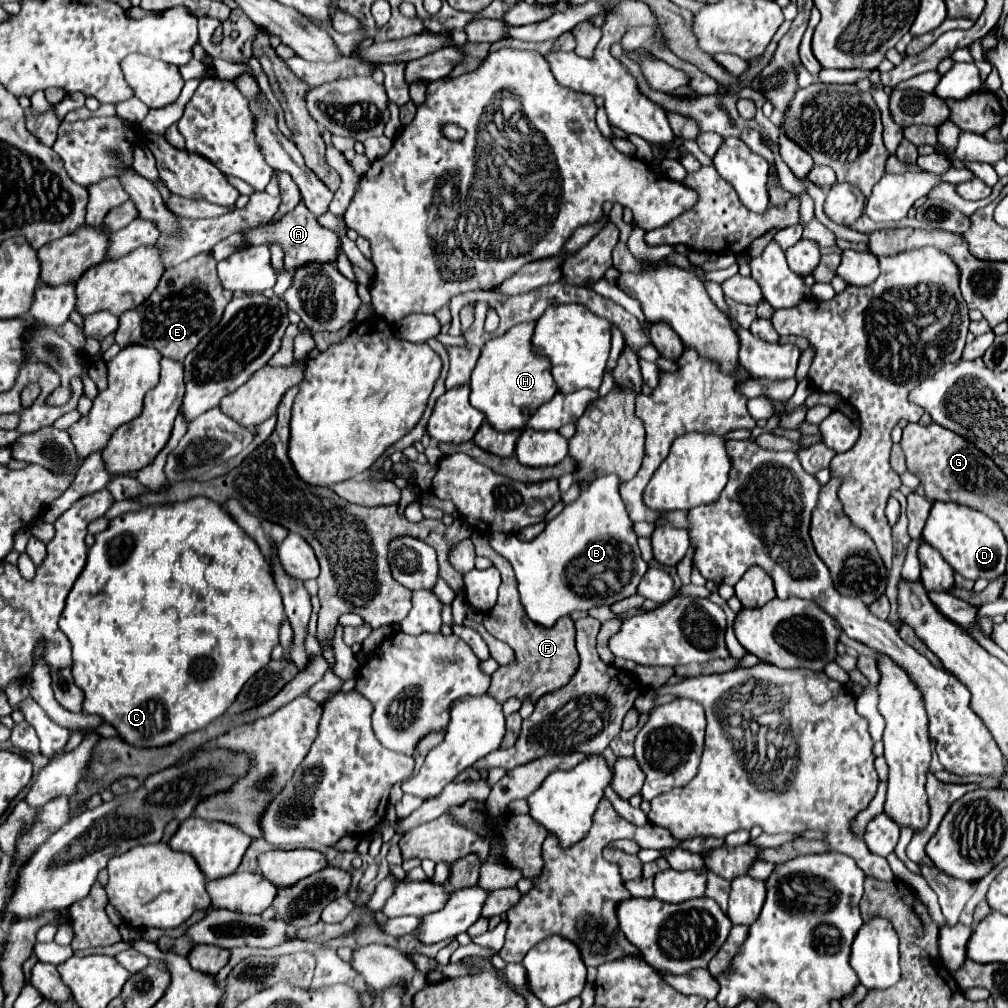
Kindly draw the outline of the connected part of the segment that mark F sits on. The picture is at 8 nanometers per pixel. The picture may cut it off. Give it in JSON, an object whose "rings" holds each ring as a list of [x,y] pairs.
{"rings":[[[472,534],[470,540],[476,546],[476,554],[490,558],[492,564],[502,574],[502,584],[500,584],[500,590],[498,590],[498,602],[486,614],[484,626],[494,638],[506,642],[514,650],[514,662],[510,662],[506,666],[500,666],[492,674],[490,696],[494,700],[498,700],[500,704],[504,704],[512,696],[518,698],[520,702],[530,698],[536,704],[536,700],[540,700],[548,692],[556,692],[562,686],[566,686],[578,670],[580,656],[578,656],[578,650],[574,646],[574,622],[570,618],[562,618],[562,620],[558,620],[558,624],[554,624],[554,628],[538,628],[538,624],[526,620],[526,616],[524,616],[526,612],[522,612],[522,604],[518,600],[516,578],[514,578],[514,570],[512,570],[510,562],[506,558],[498,556],[490,548],[486,536]]]}

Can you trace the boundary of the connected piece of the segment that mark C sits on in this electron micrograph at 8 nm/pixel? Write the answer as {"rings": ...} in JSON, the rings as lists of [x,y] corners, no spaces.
{"rings":[[[198,498],[188,502],[176,502],[172,506],[148,506],[140,512],[128,512],[112,520],[108,530],[96,534],[96,542],[88,552],[86,566],[66,598],[66,608],[60,616],[60,628],[72,642],[72,674],[76,686],[84,692],[82,712],[100,716],[106,724],[114,726],[118,730],[118,736],[130,746],[160,748],[172,744],[174,740],[180,740],[190,732],[202,730],[214,718],[222,716],[228,710],[248,678],[270,662],[270,652],[278,644],[278,630],[284,618],[286,614],[280,592],[272,580],[270,566],[266,564],[258,544],[250,536],[246,536],[242,528],[234,524],[234,520],[218,504]]]}

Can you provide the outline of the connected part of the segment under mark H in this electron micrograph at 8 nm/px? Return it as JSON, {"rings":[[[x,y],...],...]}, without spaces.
{"rings":[[[534,322],[516,324],[500,338],[486,342],[472,372],[470,404],[486,414],[496,430],[522,430],[526,420],[556,394],[552,364],[546,356],[538,356],[532,348]]]}

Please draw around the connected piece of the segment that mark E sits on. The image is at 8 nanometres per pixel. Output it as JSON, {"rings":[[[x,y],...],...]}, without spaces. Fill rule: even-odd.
{"rings":[[[212,252],[198,254],[188,262],[166,270],[146,304],[142,304],[142,308],[136,308],[134,312],[124,312],[120,316],[120,326],[114,340],[120,348],[126,348],[130,344],[152,346],[164,358],[182,362],[198,346],[198,342],[218,324],[230,300],[232,292],[222,288]]]}

